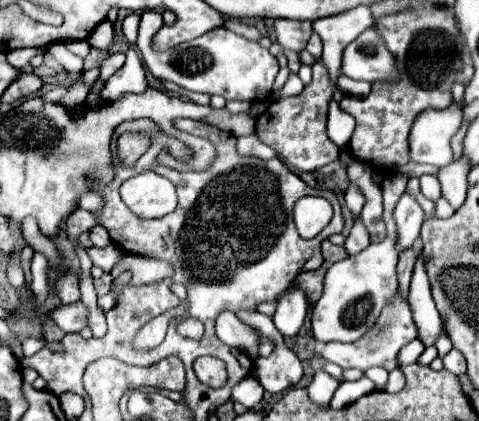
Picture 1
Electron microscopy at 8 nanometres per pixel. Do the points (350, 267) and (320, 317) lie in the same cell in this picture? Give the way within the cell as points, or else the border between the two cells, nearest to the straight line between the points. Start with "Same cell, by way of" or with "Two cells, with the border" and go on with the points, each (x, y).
Same cell, by way of (324, 313)

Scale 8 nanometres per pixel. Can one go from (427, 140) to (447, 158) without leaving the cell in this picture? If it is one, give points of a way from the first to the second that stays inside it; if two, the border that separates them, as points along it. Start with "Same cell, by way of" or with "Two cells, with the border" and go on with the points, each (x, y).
Same cell, by way of (437, 150)

